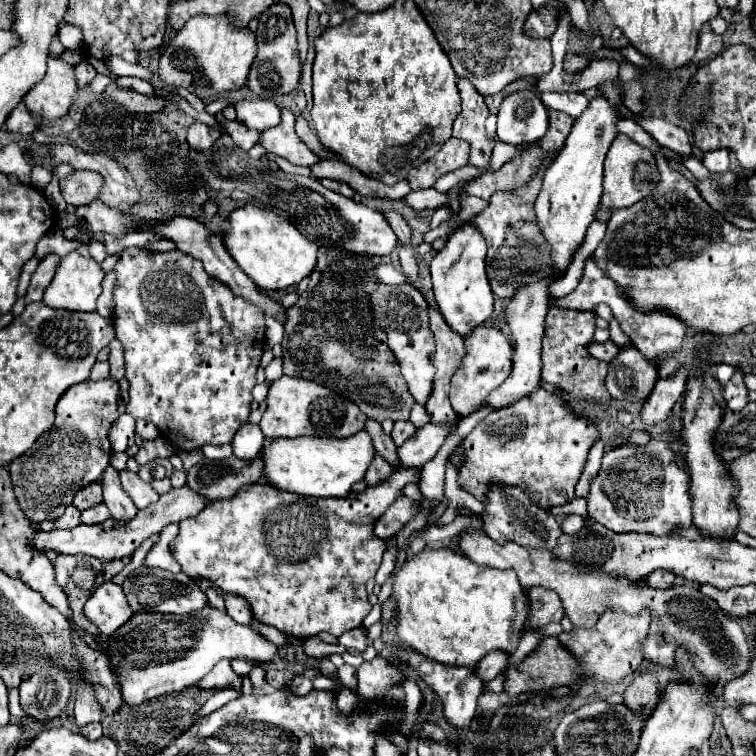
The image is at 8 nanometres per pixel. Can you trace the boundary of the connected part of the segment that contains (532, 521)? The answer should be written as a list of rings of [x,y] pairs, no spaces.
[[[492,489],[488,495],[486,503],[486,513],[484,513],[484,527],[488,535],[494,535],[494,531],[500,531],[506,535],[508,541],[514,541],[526,549],[548,549],[552,551],[556,547],[558,537],[562,535],[560,525],[556,519],[550,515],[550,511],[544,511],[528,501],[522,489]]]

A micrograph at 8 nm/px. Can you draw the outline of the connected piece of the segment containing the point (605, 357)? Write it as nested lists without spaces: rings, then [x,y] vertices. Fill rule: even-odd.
[[[606,341],[606,343],[594,343],[592,345],[592,355],[600,357],[600,361],[610,363],[612,359],[616,359],[616,355],[620,353],[620,347],[614,345],[614,341]]]

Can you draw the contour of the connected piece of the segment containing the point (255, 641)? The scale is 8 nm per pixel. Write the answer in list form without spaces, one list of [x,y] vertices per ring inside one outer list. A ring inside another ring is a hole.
[[[208,605],[208,613],[200,613],[200,617],[172,617],[172,615],[160,615],[160,613],[134,613],[112,637],[106,637],[106,645],[110,649],[110,669],[116,677],[118,689],[122,693],[122,701],[128,707],[142,705],[150,699],[176,693],[182,689],[188,689],[196,685],[204,675],[212,671],[212,667],[220,659],[246,659],[246,661],[256,661],[264,663],[270,661],[276,653],[278,647],[252,631],[246,625],[234,623],[228,615],[222,615],[218,609]]]

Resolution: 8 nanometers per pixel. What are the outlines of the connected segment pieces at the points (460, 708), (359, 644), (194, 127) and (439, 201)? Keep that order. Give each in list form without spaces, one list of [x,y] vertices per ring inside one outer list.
[[[394,647],[394,653],[400,661],[410,663],[420,677],[438,693],[438,697],[444,703],[444,717],[450,725],[454,725],[456,729],[468,729],[472,725],[474,713],[476,713],[476,701],[484,691],[484,681],[478,677],[476,667],[448,667],[448,665],[440,665],[438,661],[432,661],[428,657],[420,657],[414,649],[408,647]]]
[[[356,627],[352,631],[346,631],[338,641],[346,649],[354,649],[354,651],[362,653],[366,649],[366,629],[364,627]]]
[[[194,121],[194,123],[188,127],[188,133],[186,133],[186,141],[190,143],[190,147],[192,147],[192,149],[198,149],[198,151],[210,149],[218,137],[220,137],[218,131],[210,129],[208,125],[204,125],[204,123],[200,123],[200,121]]]
[[[436,189],[412,191],[410,195],[404,197],[404,203],[416,211],[424,211],[424,209],[436,211],[440,207],[448,207],[448,193],[438,193]]]

